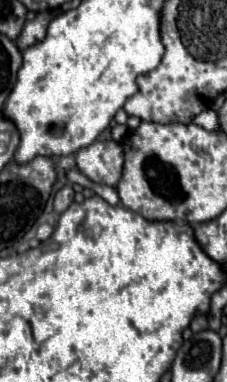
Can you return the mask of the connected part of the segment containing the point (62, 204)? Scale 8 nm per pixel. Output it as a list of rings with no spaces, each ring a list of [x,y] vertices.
[[[72,186],[60,188],[60,190],[56,192],[56,196],[54,196],[54,212],[56,212],[56,214],[62,214],[62,212],[72,204],[72,200],[74,200],[74,190],[72,190]]]

